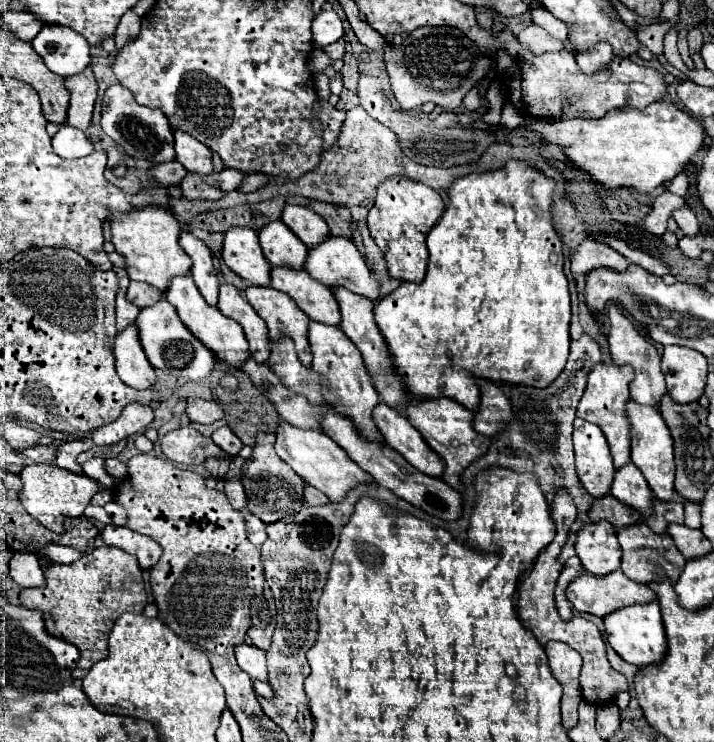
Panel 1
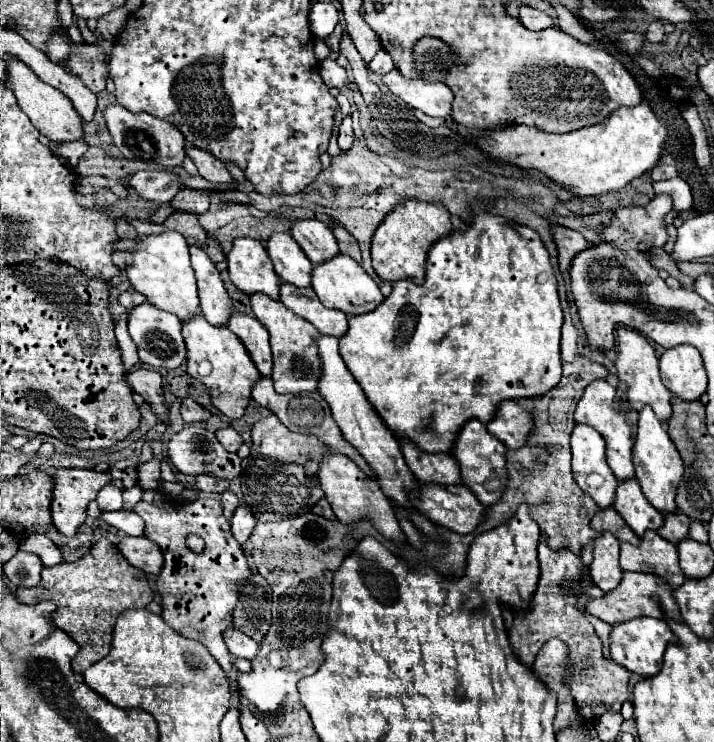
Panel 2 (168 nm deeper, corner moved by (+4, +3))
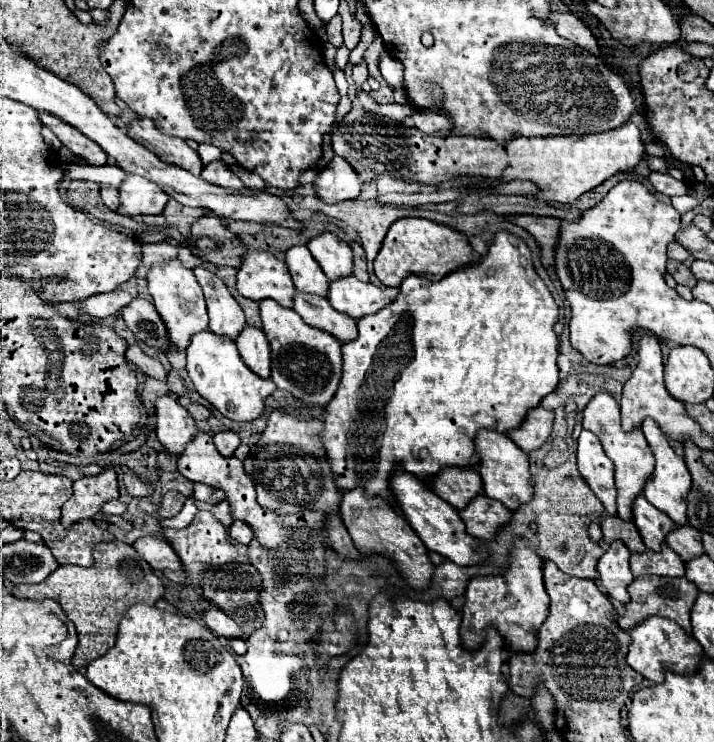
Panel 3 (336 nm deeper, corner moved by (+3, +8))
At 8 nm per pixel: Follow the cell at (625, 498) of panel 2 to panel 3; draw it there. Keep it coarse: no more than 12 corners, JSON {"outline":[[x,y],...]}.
{"outline":[[643,495],[633,501],[633,521],[647,549],[665,541],[675,525]]}

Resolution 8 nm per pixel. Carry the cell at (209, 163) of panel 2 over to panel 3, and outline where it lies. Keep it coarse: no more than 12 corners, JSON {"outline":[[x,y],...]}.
{"outline":[[221,159],[203,167],[201,177],[213,185],[241,189],[241,179]]}

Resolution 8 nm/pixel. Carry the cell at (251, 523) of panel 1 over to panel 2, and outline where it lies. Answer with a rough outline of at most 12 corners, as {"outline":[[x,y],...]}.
{"outline":[[238,506],[232,518],[232,534],[244,544],[254,528],[254,516]]}

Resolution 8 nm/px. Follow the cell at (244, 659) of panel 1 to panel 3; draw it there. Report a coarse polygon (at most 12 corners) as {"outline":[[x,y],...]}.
{"outline":[[221,609],[203,613],[205,625],[223,637],[243,637],[239,625]]}

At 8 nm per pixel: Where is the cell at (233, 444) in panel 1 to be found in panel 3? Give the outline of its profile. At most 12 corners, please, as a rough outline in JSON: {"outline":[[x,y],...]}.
{"outline":[[219,431],[213,443],[221,455],[233,455],[239,447],[239,435]]}

